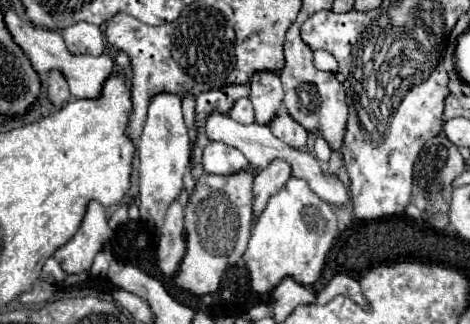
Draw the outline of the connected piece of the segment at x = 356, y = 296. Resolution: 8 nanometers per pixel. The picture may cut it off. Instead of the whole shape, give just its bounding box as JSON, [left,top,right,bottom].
[316,275,364,305]

